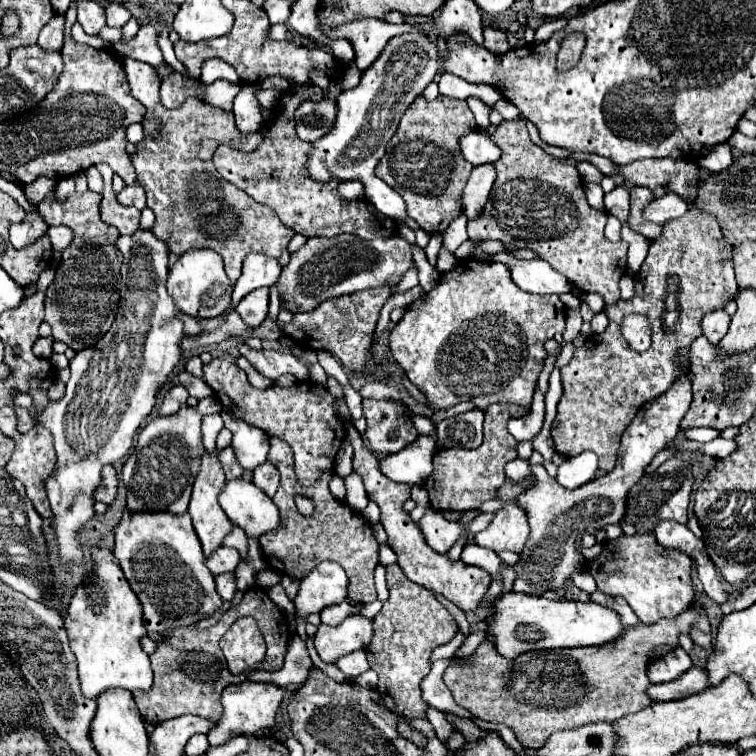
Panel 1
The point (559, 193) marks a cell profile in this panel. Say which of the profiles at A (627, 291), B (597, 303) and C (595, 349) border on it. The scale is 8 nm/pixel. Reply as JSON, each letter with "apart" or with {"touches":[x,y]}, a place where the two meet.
{"A":{"touches":[618,285]},"B":{"touches":[596,293]},"C":{"touches":[614,303]}}

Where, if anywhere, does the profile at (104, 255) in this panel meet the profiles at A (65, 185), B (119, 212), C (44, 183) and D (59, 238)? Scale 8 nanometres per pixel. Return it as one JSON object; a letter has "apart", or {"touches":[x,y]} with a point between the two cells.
{"A":{"touches":[65,200]},"B":{"touches":[105,221]},"C":{"touches":[44,199]},"D":{"touches":[71,231]}}

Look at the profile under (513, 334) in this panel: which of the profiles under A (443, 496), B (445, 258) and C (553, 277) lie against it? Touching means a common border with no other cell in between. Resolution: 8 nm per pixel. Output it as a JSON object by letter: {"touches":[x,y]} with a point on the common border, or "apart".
{"A":{"touches":[508,403]},"B":{"touches":[451,270]},"C":{"touches":[520,287]}}

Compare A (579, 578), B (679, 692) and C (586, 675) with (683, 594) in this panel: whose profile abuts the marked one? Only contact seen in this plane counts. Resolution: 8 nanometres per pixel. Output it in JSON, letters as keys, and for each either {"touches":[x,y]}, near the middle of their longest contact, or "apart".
{"A":{"touches":[592,576]},"B":"apart","C":{"touches":[666,617]}}

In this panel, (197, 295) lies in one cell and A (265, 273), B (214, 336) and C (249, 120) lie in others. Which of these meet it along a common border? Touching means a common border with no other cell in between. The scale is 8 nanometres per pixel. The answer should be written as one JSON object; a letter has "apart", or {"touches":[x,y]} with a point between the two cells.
{"A":{"touches":[231,296]},"B":{"touches":[211,317]},"C":"apart"}

